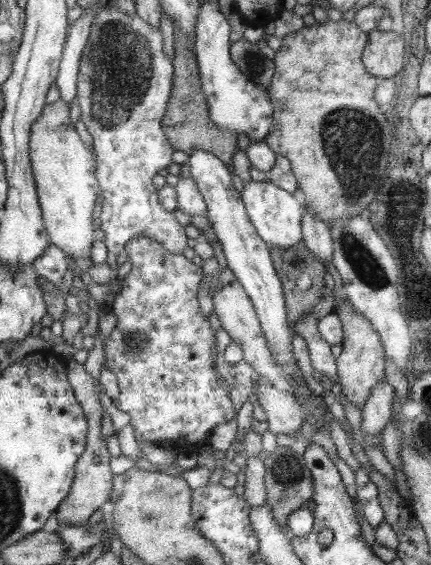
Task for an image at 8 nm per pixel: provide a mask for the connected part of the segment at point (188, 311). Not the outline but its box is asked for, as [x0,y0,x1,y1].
[104,235,236,456]

